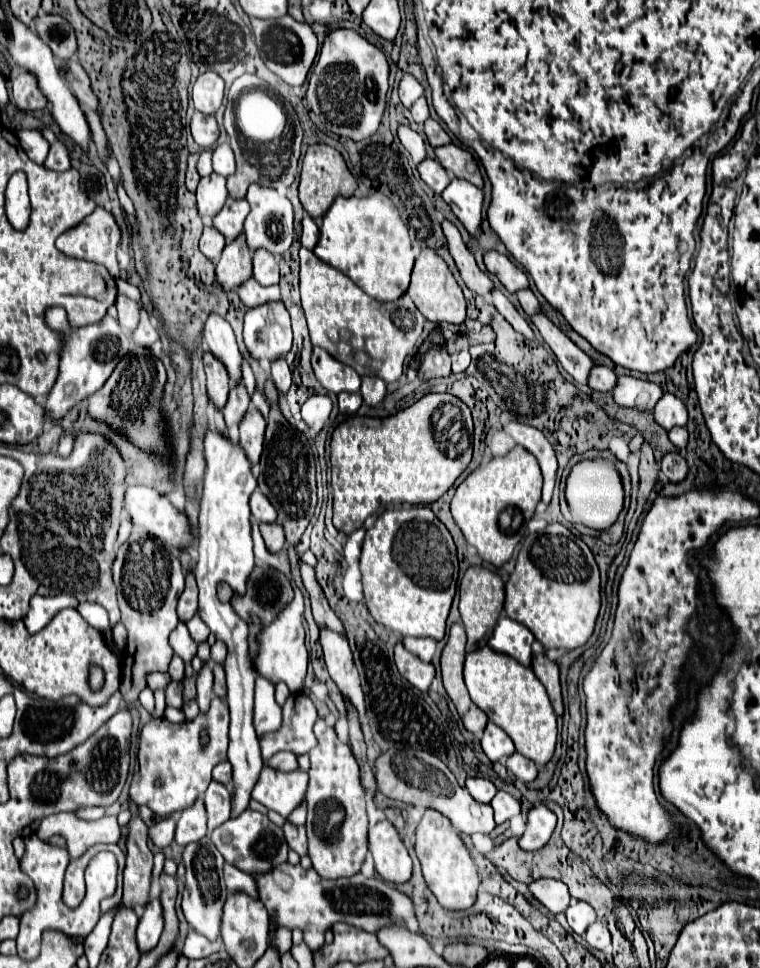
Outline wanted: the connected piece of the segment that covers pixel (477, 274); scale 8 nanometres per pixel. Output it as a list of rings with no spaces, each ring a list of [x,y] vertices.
[[[444,220],[444,222],[442,222],[442,230],[444,230],[444,234],[446,234],[448,250],[450,250],[450,254],[452,254],[454,260],[456,260],[456,266],[458,266],[458,270],[460,270],[460,276],[462,276],[464,284],[466,284],[472,292],[476,292],[476,294],[480,294],[480,296],[490,296],[490,290],[494,290],[494,284],[492,284],[492,280],[488,278],[488,274],[484,274],[484,272],[478,268],[478,264],[476,264],[472,252],[470,252],[470,250],[466,248],[466,244],[462,242],[458,228],[456,228],[454,224],[450,224],[450,222]]]

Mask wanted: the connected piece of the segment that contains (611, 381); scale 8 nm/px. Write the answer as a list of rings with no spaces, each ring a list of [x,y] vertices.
[[[596,366],[592,372],[590,372],[590,388],[598,390],[598,392],[612,392],[614,386],[616,386],[616,374],[606,368],[606,366]]]

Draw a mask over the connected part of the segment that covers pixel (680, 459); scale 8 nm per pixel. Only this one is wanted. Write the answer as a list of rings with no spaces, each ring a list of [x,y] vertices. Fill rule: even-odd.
[[[670,452],[662,458],[660,462],[662,466],[662,472],[668,476],[670,482],[682,482],[688,474],[688,464],[686,464],[686,458],[680,454],[680,452]]]

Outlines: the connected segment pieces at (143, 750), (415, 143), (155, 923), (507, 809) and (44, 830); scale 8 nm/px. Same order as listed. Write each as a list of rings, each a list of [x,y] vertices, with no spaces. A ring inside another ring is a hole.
[[[212,698],[208,712],[199,713],[192,721],[172,725],[165,717],[151,719],[140,732],[140,748],[138,748],[140,770],[134,772],[134,778],[132,778],[132,786],[130,786],[132,800],[136,804],[146,804],[154,814],[164,816],[164,818],[188,808],[200,794],[206,792],[206,788],[212,780],[212,768],[218,762],[227,760],[229,723],[228,705],[220,698]],[[203,730],[208,732],[209,743],[206,747],[202,746],[202,742],[200,742],[200,735]]]
[[[400,126],[398,136],[400,136],[404,148],[410,152],[414,164],[420,164],[420,162],[426,160],[426,146],[424,146],[424,140],[422,140],[422,136],[418,132],[414,132],[408,126]]]
[[[152,898],[148,902],[148,906],[144,908],[144,914],[142,914],[140,924],[138,924],[136,938],[138,938],[140,952],[152,950],[158,944],[162,930],[164,930],[164,918],[162,918],[160,898]]]
[[[498,792],[492,800],[492,808],[494,808],[496,824],[502,824],[502,822],[510,820],[512,816],[520,814],[520,802],[514,796],[510,796],[508,792]]]
[[[60,812],[52,814],[42,820],[38,836],[54,836],[62,834],[66,838],[66,848],[70,852],[70,858],[78,858],[90,848],[92,844],[104,842],[104,844],[116,844],[120,840],[120,826],[116,822],[116,816],[102,816],[100,820],[80,820],[72,812]]]

